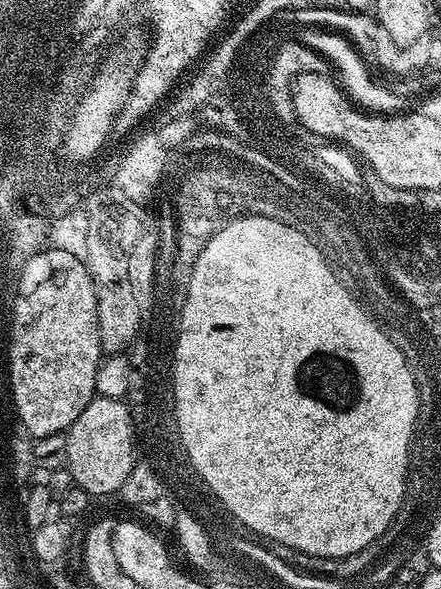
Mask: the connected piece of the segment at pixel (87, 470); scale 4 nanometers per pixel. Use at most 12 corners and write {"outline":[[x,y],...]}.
{"outline":[[95,395],[65,431],[65,467],[91,498],[133,474],[135,426]]}

